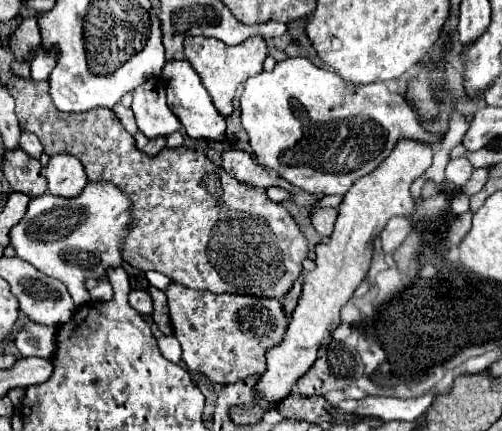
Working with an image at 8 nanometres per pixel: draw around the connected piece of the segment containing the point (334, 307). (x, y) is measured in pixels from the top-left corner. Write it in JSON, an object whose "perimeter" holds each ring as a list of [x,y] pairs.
{"perimeter":[[[401,138],[397,140],[387,160],[383,160],[373,172],[357,180],[357,184],[353,184],[343,196],[343,202],[339,204],[339,218],[335,222],[335,230],[329,242],[323,242],[315,248],[317,266],[303,278],[303,294],[297,308],[289,316],[285,340],[281,340],[277,348],[271,348],[267,352],[267,370],[259,376],[255,384],[257,396],[267,400],[271,408],[277,408],[277,404],[291,394],[295,382],[317,360],[317,350],[333,340],[331,334],[341,322],[341,308],[353,296],[355,288],[363,282],[369,270],[375,238],[381,234],[389,218],[397,214],[411,216],[411,212],[415,210],[415,202],[409,194],[409,186],[415,178],[421,178],[425,174],[425,170],[431,166],[431,158],[433,150],[429,144],[421,140]]]}

